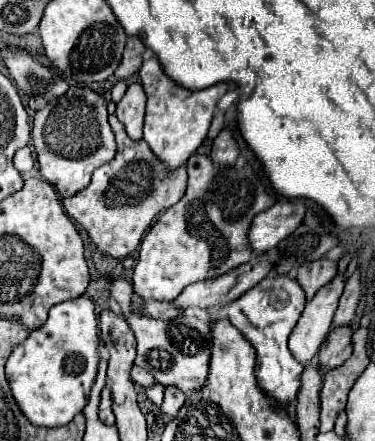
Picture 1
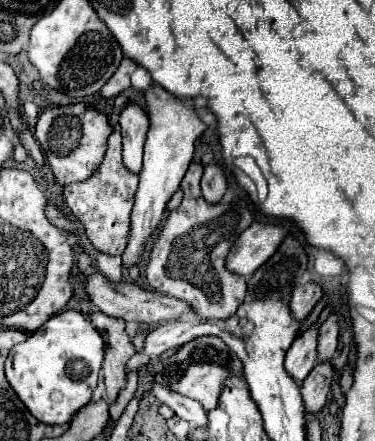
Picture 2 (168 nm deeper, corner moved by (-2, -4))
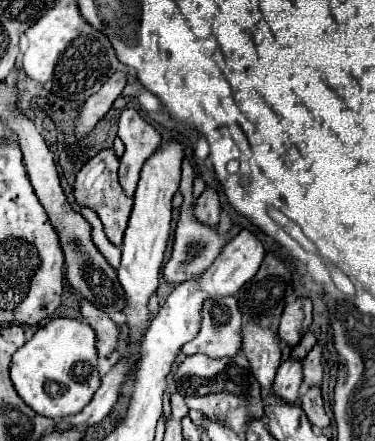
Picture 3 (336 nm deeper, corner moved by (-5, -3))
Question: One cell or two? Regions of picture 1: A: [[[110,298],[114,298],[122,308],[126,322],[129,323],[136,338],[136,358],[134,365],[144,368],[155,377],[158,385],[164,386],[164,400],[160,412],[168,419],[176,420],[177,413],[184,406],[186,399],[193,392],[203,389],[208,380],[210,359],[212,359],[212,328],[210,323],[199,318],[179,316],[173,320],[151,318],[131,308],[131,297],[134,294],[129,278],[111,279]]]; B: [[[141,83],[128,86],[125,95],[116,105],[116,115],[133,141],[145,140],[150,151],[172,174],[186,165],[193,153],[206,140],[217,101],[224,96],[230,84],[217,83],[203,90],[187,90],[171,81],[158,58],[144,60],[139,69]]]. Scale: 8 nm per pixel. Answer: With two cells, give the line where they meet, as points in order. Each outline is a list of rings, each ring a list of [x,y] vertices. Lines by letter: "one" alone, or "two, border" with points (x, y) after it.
A: two, border (164, 387), (166, 385), (174, 386), (187, 397)
B: two, border (141, 82), (145, 95), (142, 138)

